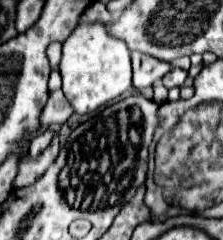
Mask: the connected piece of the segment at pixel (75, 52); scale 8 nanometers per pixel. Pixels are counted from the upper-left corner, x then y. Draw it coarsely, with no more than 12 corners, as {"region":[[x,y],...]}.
{"region":[[102,22],[64,42],[62,90],[78,114],[132,88],[130,50]]}

